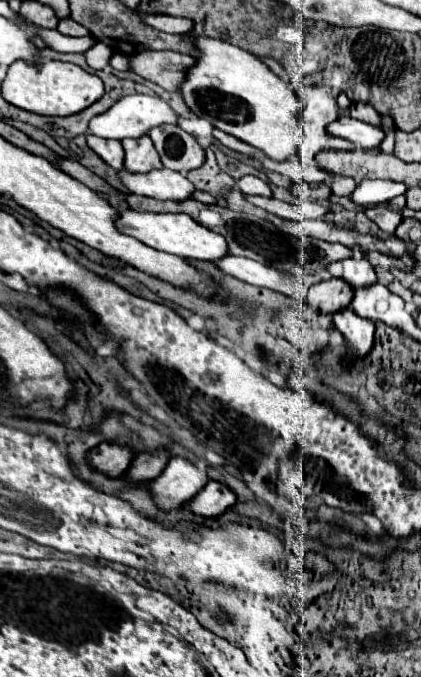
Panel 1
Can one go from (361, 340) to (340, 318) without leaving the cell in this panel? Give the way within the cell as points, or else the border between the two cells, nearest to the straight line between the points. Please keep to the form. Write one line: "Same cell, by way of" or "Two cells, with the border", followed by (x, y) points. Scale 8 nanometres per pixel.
Same cell, by way of (351, 337)

